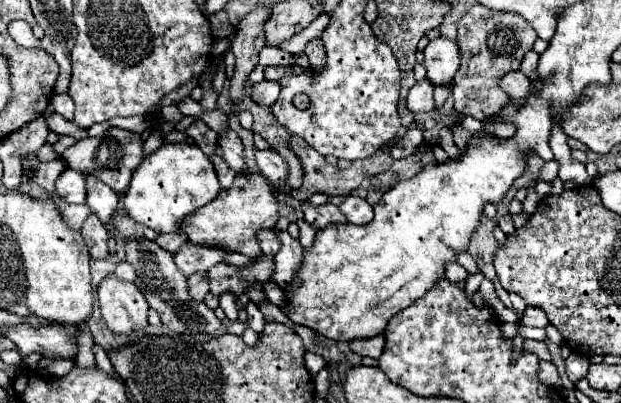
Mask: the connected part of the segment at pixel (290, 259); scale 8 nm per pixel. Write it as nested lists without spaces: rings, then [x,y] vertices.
[[[286,231],[278,233],[278,237],[282,241],[282,249],[274,255],[274,273],[270,281],[286,289],[294,281],[294,275],[298,275],[300,271],[300,265],[304,261],[304,247],[300,245],[298,239],[292,239]]]

